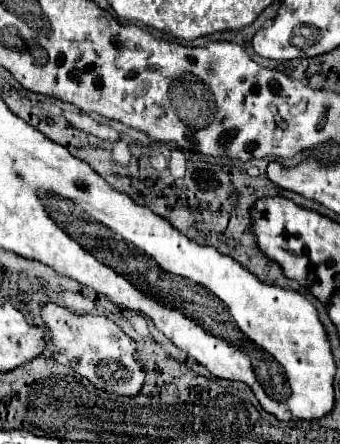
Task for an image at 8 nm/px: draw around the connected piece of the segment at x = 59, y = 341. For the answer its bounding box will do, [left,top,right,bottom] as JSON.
[42,302,144,396]

